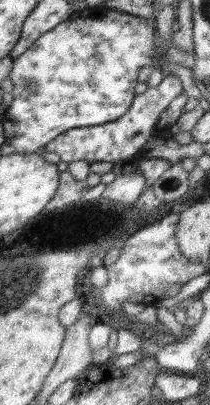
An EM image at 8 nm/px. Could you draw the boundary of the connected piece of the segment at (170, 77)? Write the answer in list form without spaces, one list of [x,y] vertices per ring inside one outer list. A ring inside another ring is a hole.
[[[168,73],[156,86],[148,87],[141,94],[135,94],[129,109],[116,121],[92,127],[77,127],[66,130],[49,141],[49,144],[45,145],[45,149],[56,153],[60,160],[65,161],[65,163],[83,160],[87,161],[88,164],[94,161],[109,161],[115,164],[116,162],[138,158],[139,151],[145,146],[145,143],[160,135],[156,125],[161,111],[180,93],[184,93],[181,82],[173,74]]]

